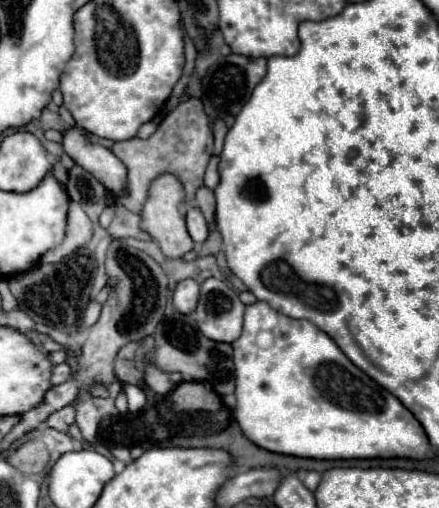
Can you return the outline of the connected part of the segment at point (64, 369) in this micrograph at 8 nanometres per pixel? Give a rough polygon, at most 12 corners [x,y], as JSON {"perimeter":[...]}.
{"perimeter":[[67,363],[55,365],[51,383],[61,385],[71,377]]}

